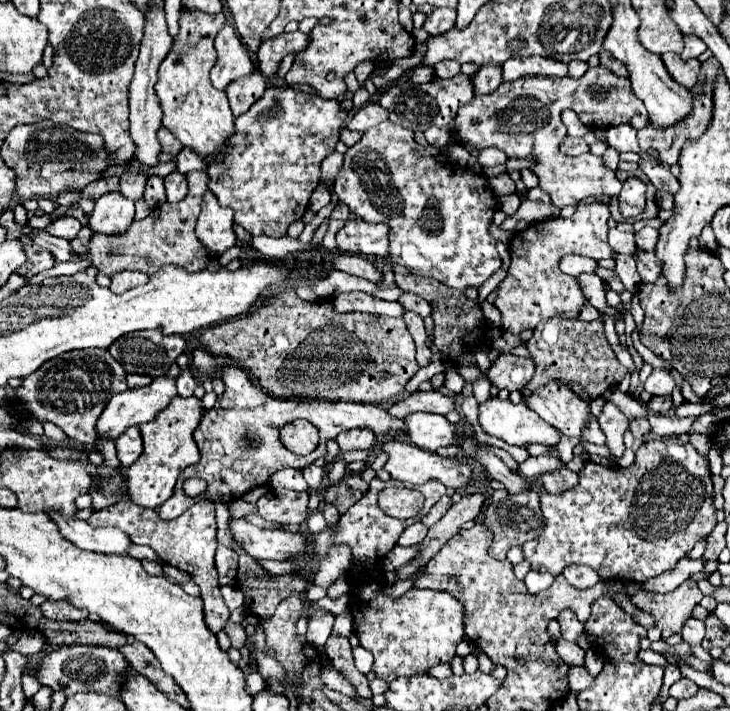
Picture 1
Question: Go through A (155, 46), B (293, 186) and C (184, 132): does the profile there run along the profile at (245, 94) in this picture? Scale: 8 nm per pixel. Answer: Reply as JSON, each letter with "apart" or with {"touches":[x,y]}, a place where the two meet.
{"A":"apart","B":{"touches":[253,103]},"C":{"touches":[228,104]}}

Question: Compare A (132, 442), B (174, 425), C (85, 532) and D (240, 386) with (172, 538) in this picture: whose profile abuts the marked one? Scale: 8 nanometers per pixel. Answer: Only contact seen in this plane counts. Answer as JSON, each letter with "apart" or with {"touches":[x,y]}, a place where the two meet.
{"A":"apart","B":{"touches":[140,504]},"C":{"touches":[112,526]},"D":{"touches":[173,518]}}

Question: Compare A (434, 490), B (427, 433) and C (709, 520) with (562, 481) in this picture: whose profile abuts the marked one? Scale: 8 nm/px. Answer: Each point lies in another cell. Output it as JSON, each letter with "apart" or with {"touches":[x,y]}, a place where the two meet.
{"A":"apart","B":"apart","C":{"touches":[564,490]}}

